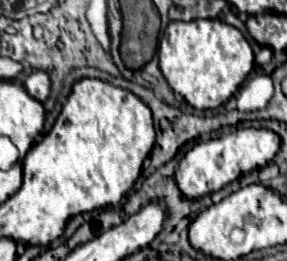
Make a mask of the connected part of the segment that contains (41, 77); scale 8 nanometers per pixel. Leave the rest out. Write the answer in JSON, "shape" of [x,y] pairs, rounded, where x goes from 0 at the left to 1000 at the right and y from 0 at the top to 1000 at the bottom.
{"shape":[[[125,268],[125,276],[111,276],[111,284],[91,299],[84,330],[91,330],[91,345],[98,345],[105,368],[118,368],[118,375],[139,383],[139,391],[153,391],[153,383],[174,368],[174,330],[181,330],[181,314],[174,314],[167,284],[153,284],[153,268]]]}

